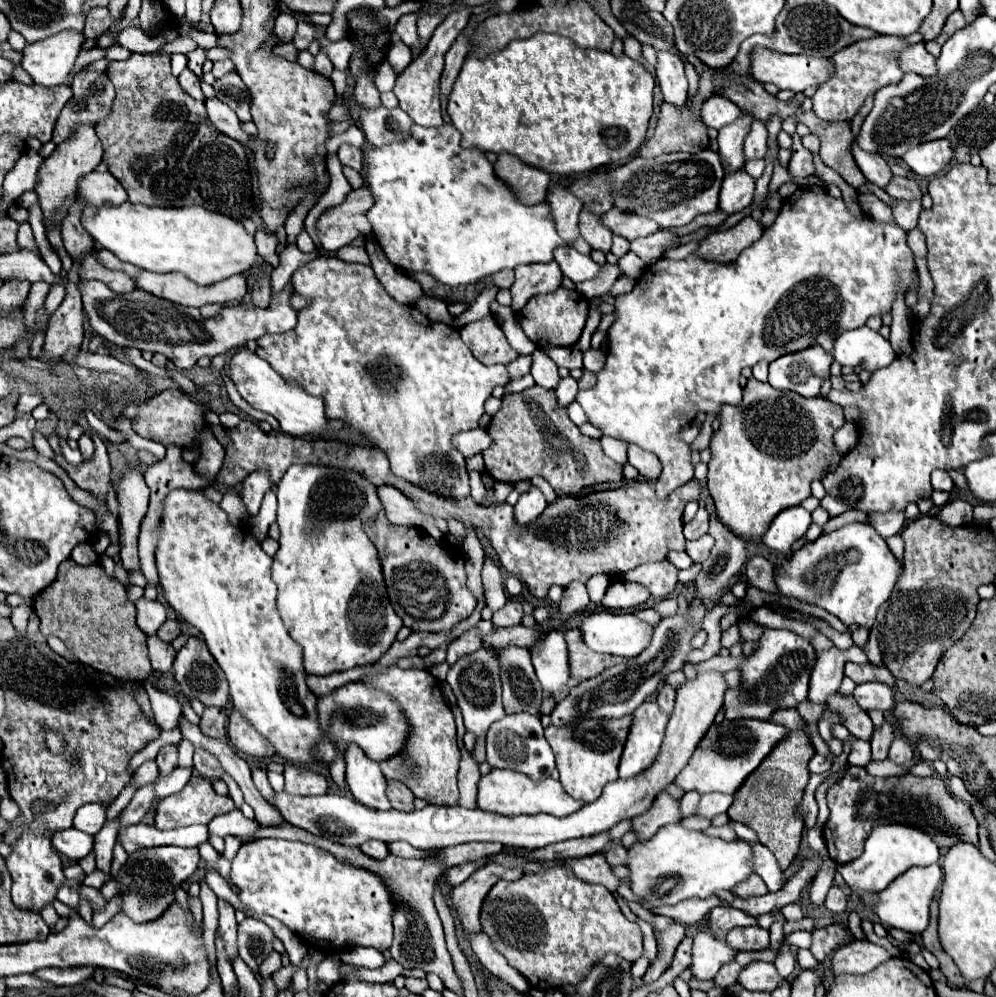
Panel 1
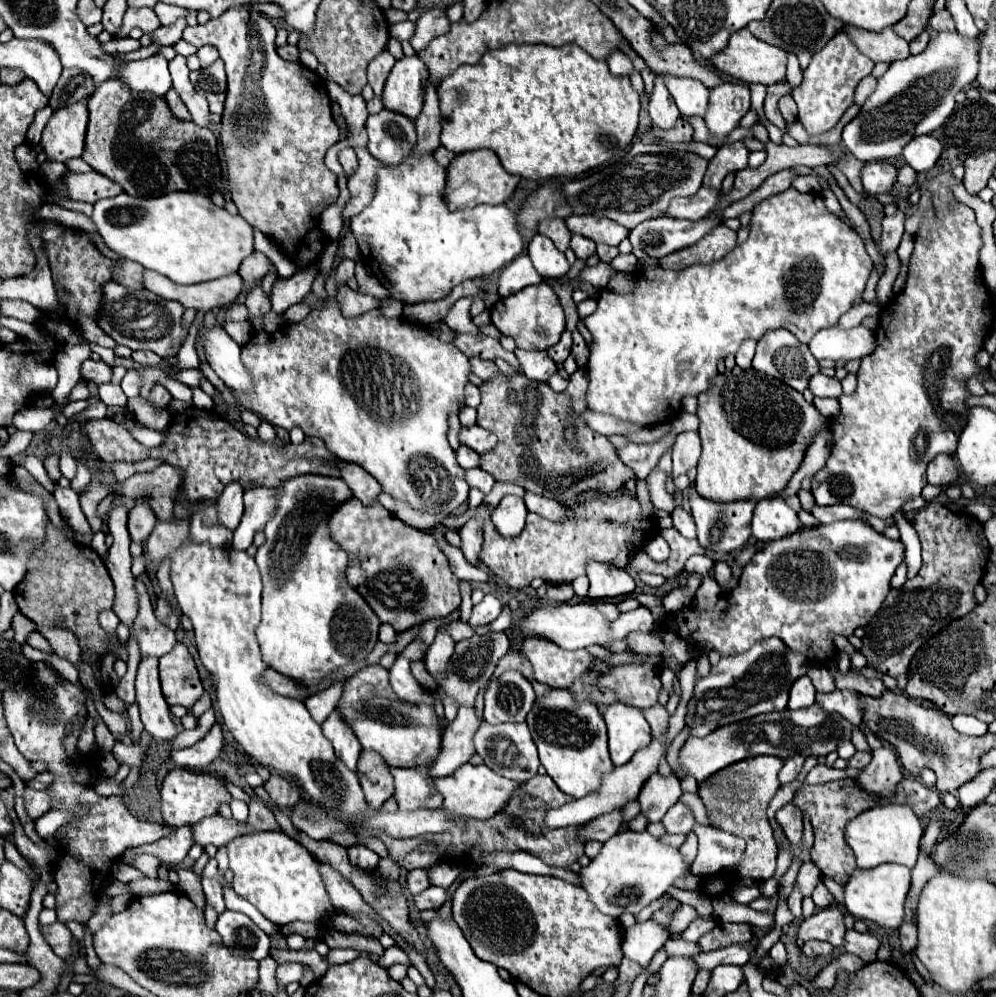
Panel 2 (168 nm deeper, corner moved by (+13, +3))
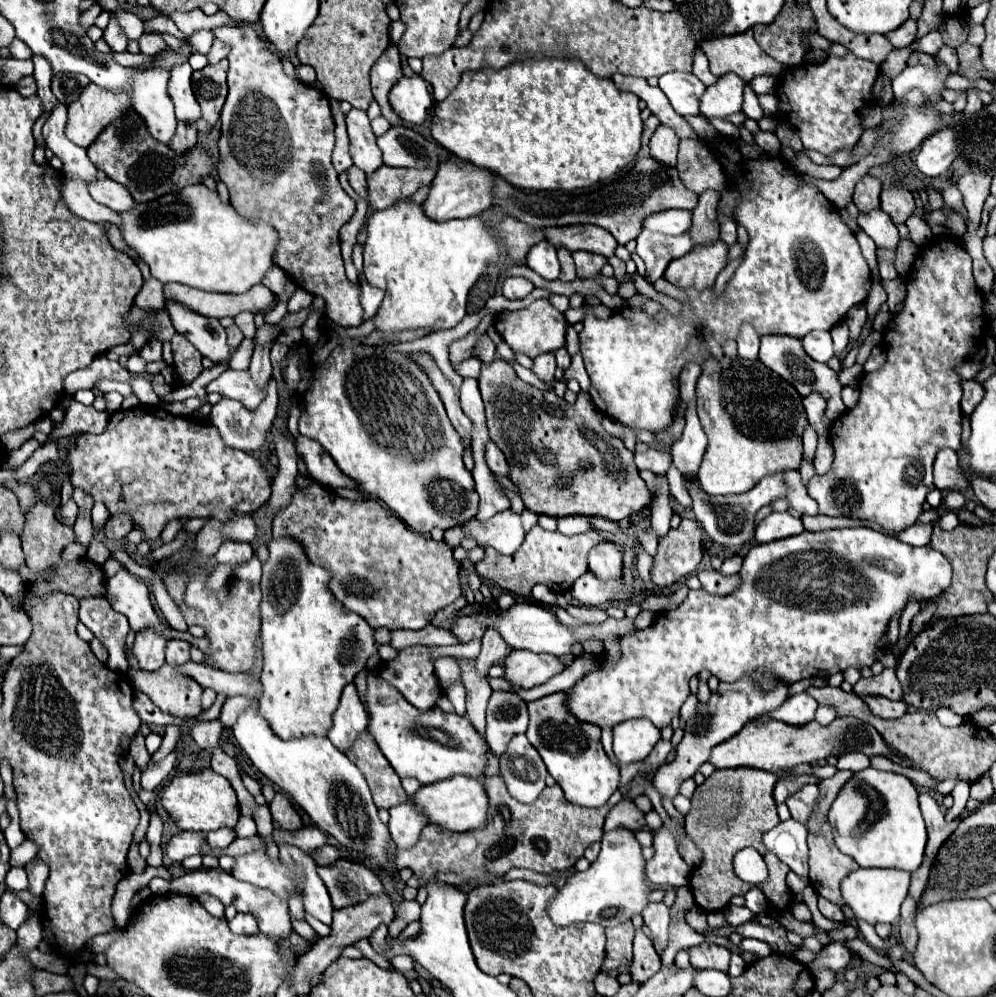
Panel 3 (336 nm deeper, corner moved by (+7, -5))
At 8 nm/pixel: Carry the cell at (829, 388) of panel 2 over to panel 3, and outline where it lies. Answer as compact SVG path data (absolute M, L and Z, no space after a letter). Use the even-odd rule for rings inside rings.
M852 365L850 369L844 369L844 371L838 375L838 381L840 381L842 387L846 387L846 385L856 387L858 381L860 381L860 377L862 377L862 367L860 367L860 365Z

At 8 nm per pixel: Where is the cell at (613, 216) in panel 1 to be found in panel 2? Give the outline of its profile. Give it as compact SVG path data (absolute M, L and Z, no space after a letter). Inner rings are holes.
M570 215L566 217L566 227L570 229L570 233L576 233L592 239L594 243L606 243L606 245L618 245L624 237L628 237L628 229L622 229L618 223L604 217Z

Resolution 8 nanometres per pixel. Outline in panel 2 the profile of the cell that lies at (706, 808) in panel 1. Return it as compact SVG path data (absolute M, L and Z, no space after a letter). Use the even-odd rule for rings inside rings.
M676 803L662 817L662 825L666 833L690 833L694 825L694 815L684 803Z

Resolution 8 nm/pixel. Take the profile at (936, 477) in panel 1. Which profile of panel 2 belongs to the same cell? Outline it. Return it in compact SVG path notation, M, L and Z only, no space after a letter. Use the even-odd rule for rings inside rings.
M936 455L928 465L928 483L930 485L954 485L960 481L960 467L952 455Z

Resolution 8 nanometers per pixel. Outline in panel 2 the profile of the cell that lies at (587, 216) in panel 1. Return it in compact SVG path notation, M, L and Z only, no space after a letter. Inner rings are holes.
M572 235L570 249L576 253L578 259L588 259L590 255L596 253L596 243L586 239L586 237L582 237L582 235Z

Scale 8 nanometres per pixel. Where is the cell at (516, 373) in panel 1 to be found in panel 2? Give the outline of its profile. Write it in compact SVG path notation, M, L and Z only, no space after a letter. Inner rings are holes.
M470 357L470 365L472 365L472 373L478 375L482 381L488 381L490 377L494 377L494 373L498 373L498 367L492 361L484 361L478 357Z

